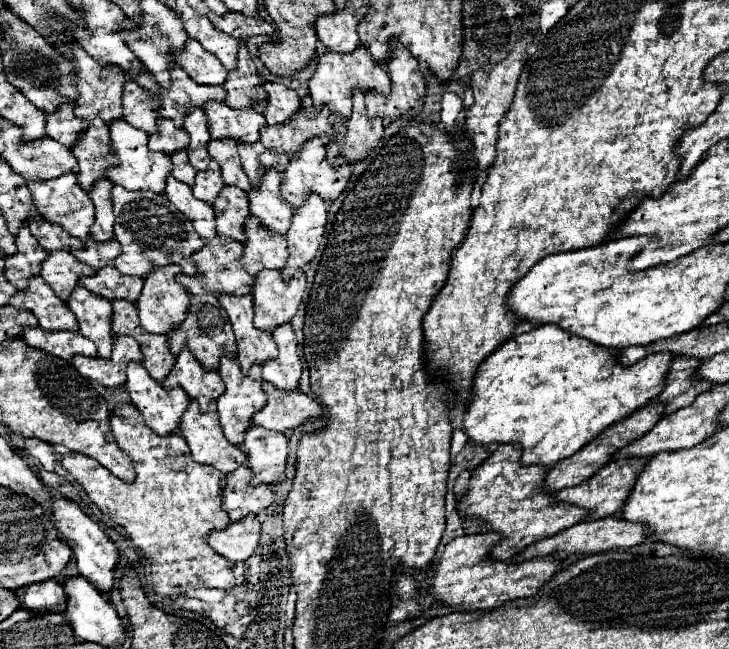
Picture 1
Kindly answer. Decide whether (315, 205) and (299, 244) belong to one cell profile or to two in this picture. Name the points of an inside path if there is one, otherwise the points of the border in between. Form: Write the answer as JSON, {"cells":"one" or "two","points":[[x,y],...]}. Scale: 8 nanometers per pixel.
{"cells":"one","points":[[303,234]]}

